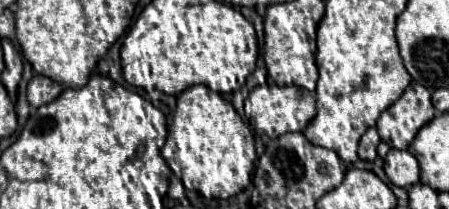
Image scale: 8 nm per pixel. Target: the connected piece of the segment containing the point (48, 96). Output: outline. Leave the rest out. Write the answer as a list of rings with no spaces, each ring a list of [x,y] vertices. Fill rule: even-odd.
[[[36,75],[28,83],[28,101],[30,101],[30,105],[40,107],[40,105],[56,99],[56,95],[60,95],[60,91],[62,91],[60,83],[52,81],[44,75]]]

